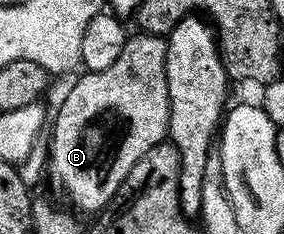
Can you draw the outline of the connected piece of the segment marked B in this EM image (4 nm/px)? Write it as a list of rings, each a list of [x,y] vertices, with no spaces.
[[[131,33],[124,44],[124,52],[120,52],[120,56],[116,56],[112,65],[103,70],[83,73],[83,75],[83,78],[80,78],[80,76],[74,78],[72,92],[68,92],[64,104],[57,107],[55,114],[58,115],[55,118],[53,115],[52,126],[54,122],[54,131],[50,134],[50,150],[48,149],[48,178],[51,178],[70,197],[70,202],[75,206],[75,208],[73,207],[75,211],[94,210],[93,212],[101,212],[117,196],[120,184],[124,184],[124,180],[128,176],[128,172],[132,172],[136,160],[140,160],[140,156],[144,156],[144,152],[156,148],[156,144],[160,144],[167,137],[170,101],[168,100],[168,80],[166,79],[166,39],[161,34]]]

